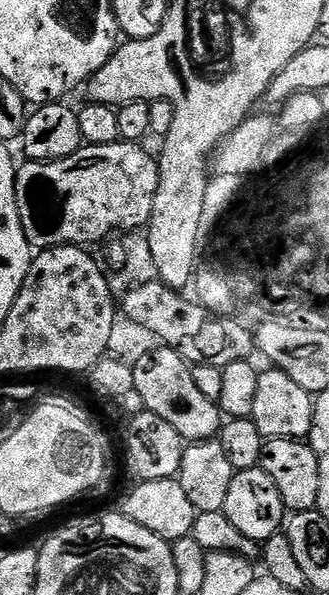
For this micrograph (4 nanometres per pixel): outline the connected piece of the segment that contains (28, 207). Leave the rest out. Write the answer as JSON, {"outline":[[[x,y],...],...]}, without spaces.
{"outline":[[[118,141],[114,144],[98,144],[80,147],[74,156],[57,162],[25,161],[16,171],[16,203],[22,228],[28,243],[37,251],[48,250],[51,246],[91,247],[91,242],[111,239],[115,230],[132,230],[135,226],[147,227],[154,196],[160,183],[160,168],[152,157],[135,142]]]}

